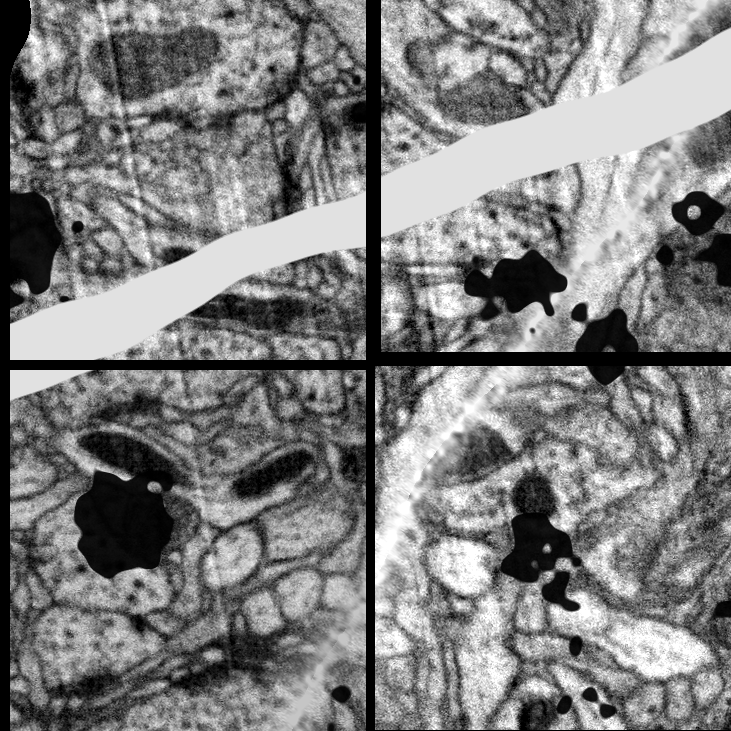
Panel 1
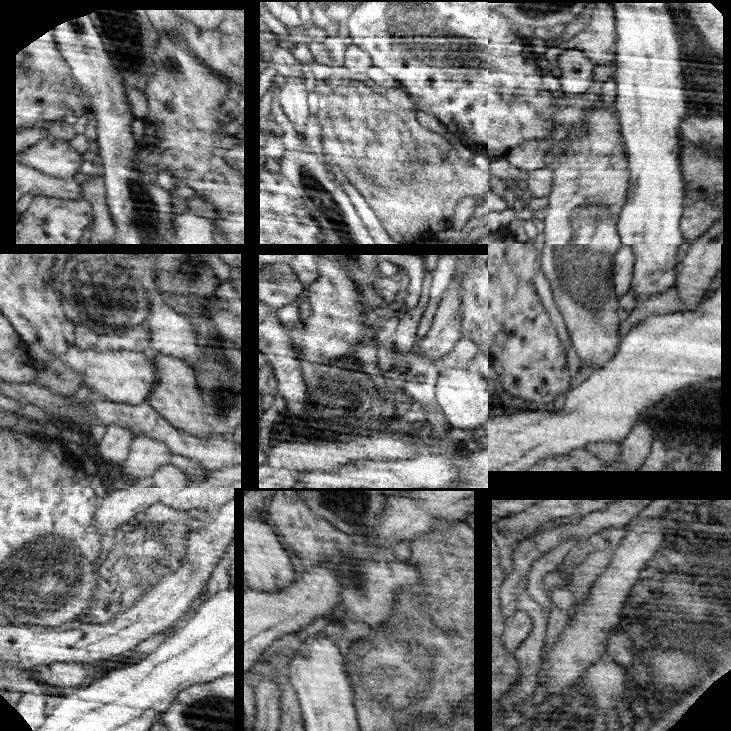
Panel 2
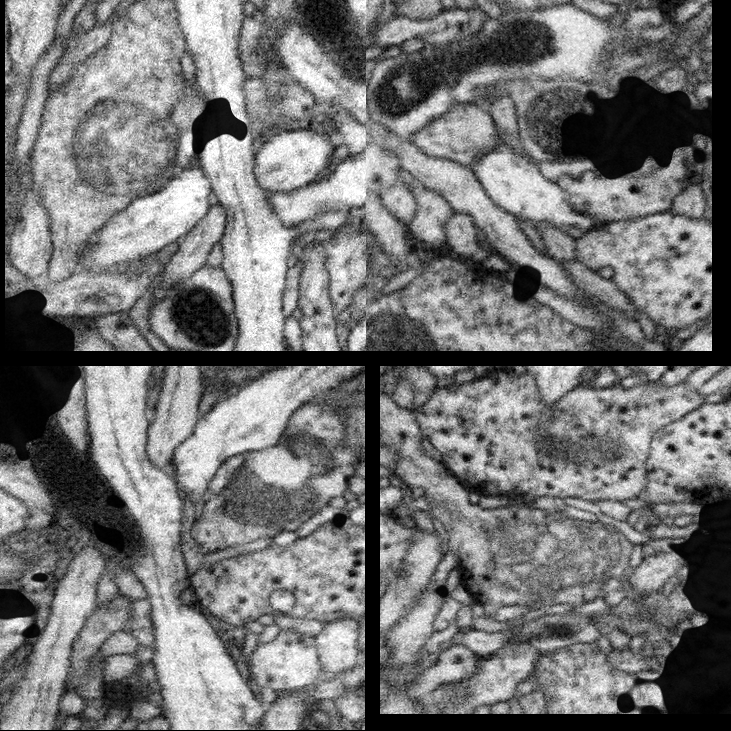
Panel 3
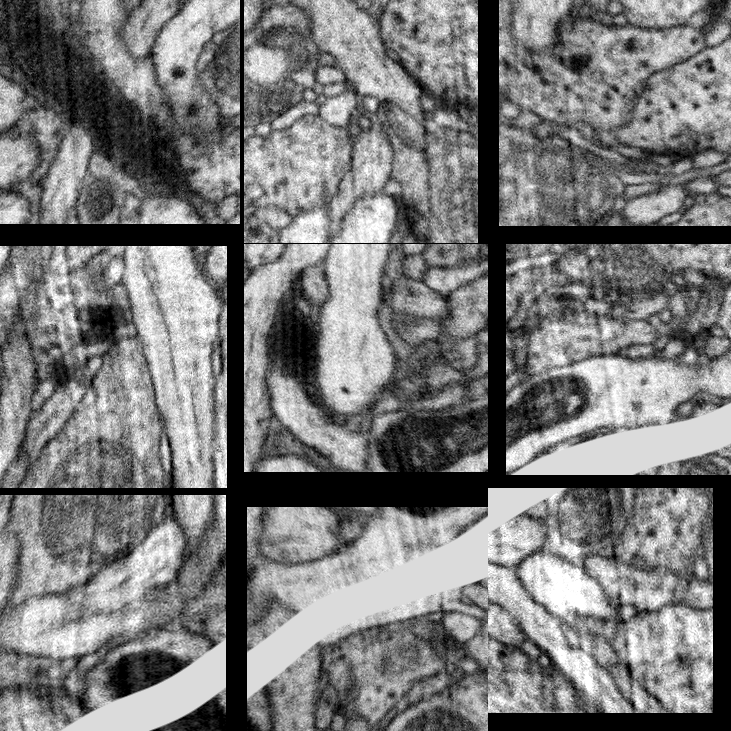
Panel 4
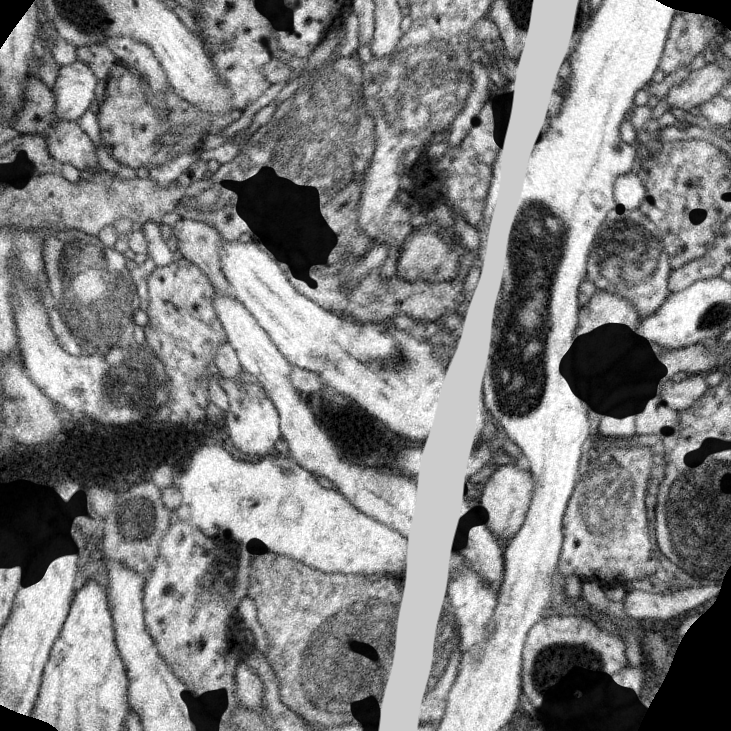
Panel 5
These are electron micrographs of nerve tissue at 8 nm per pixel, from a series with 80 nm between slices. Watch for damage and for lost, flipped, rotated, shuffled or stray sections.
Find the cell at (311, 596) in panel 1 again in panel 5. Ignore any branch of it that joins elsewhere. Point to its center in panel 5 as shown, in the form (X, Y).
(653, 416)

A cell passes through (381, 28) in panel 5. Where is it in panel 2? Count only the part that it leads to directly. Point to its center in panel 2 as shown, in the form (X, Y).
(292, 94)

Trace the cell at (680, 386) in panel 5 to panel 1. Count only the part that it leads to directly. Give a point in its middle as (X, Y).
(258, 610)

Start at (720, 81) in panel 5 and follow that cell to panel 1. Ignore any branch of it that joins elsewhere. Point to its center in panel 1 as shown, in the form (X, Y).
(25, 474)

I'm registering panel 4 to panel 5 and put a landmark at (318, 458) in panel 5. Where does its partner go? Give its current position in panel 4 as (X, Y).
(251, 314)

